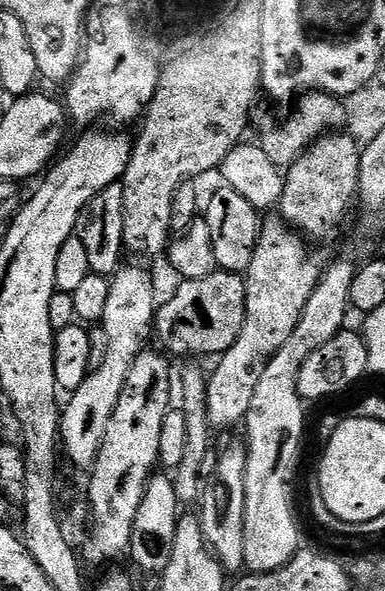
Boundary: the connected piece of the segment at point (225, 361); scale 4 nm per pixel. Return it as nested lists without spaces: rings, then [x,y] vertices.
[[[264,219],[262,221],[257,246],[253,250],[253,262],[248,266],[243,285],[245,286],[245,322],[241,326],[241,334],[237,334],[237,342],[229,346],[229,350],[218,357],[215,369],[210,369],[207,378],[207,414],[212,429],[231,428],[234,424],[242,425],[249,414],[249,406],[253,402],[253,390],[257,390],[257,382],[261,378],[263,368],[289,342],[293,330],[297,330],[297,322],[301,322],[301,314],[305,310],[305,302],[309,302],[309,294],[319,284],[321,264],[311,257],[307,249],[308,241],[300,233],[284,224],[282,219]]]

